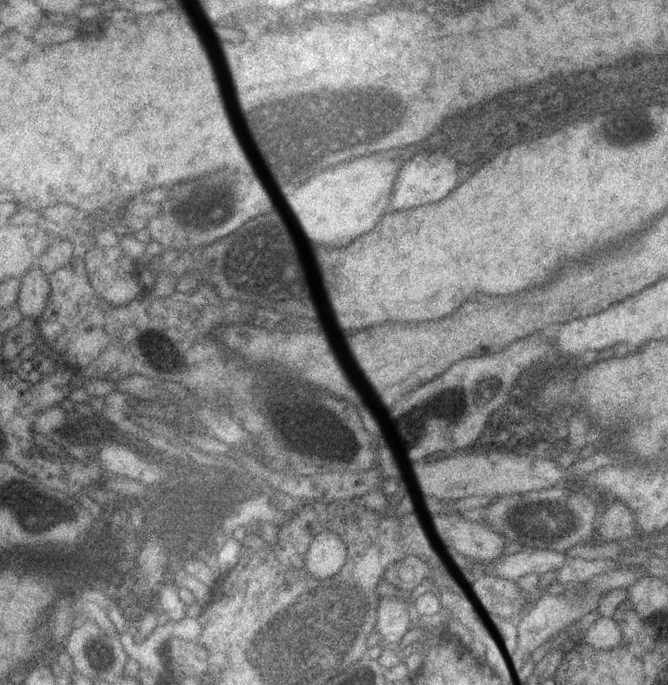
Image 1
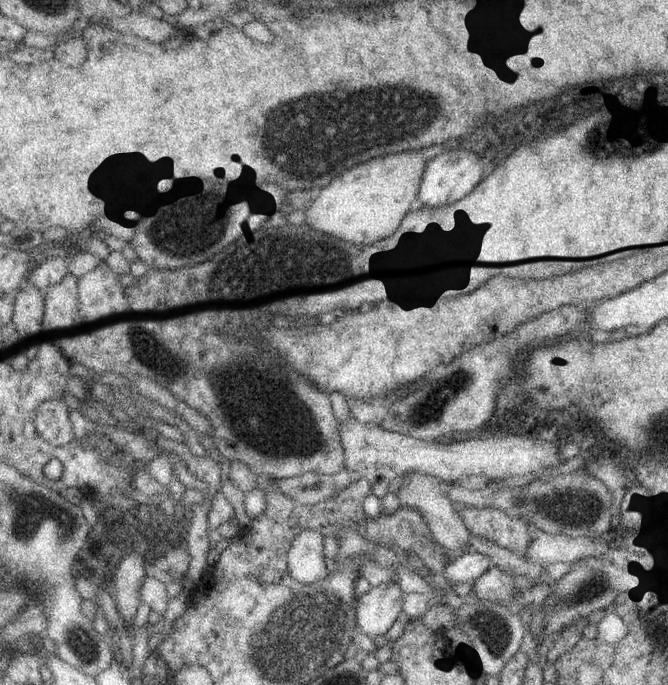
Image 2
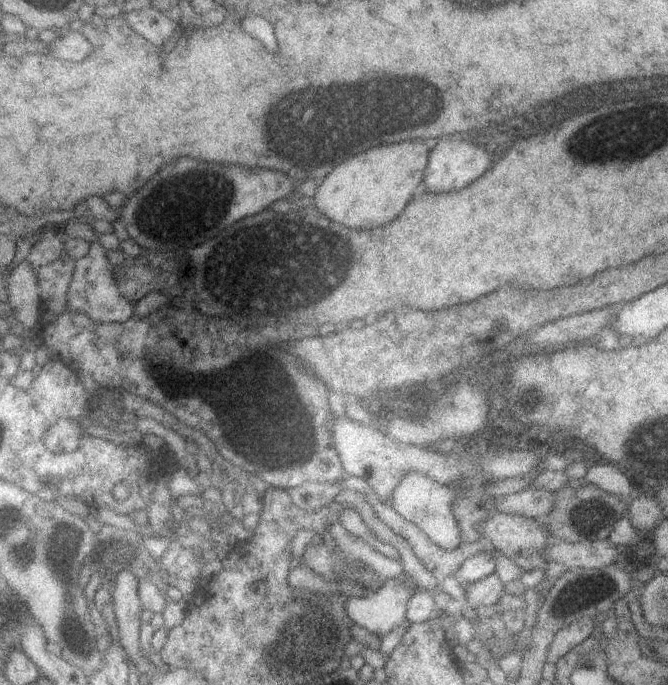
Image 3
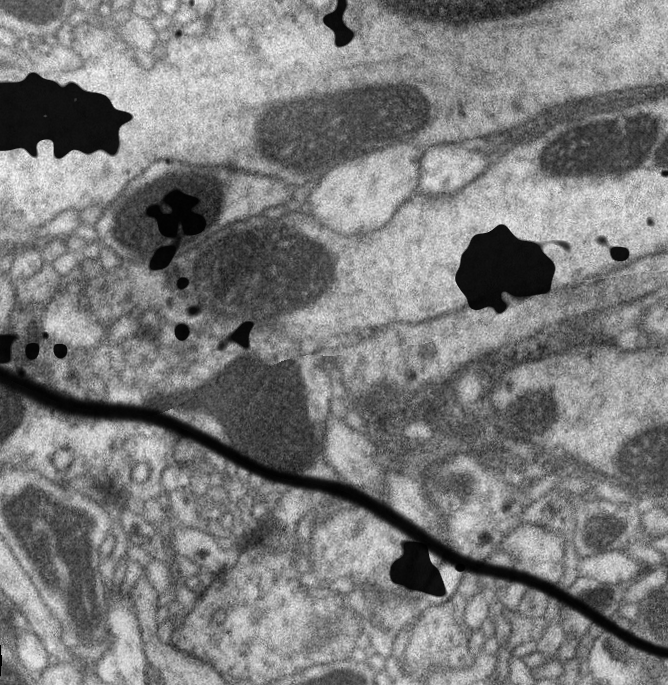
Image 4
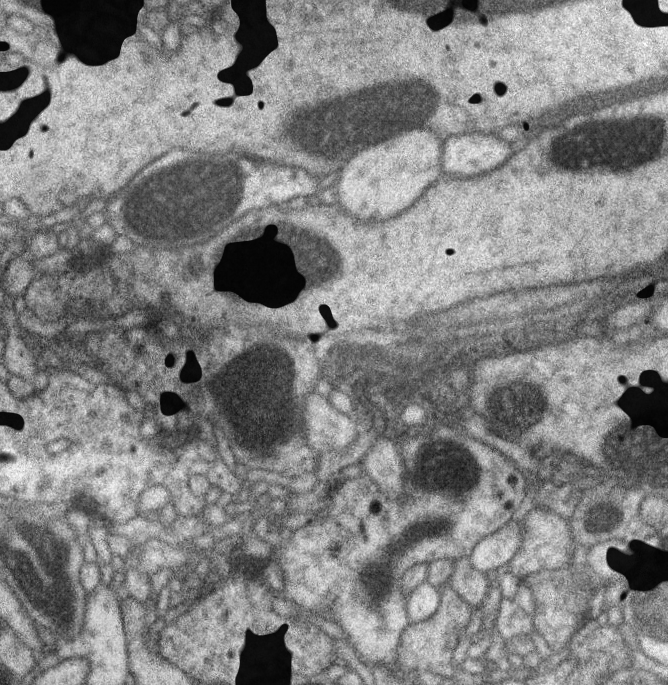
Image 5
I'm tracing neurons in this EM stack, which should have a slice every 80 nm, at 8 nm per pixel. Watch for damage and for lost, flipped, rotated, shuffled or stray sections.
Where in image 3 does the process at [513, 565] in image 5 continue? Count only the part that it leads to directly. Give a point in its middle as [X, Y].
[521, 539]

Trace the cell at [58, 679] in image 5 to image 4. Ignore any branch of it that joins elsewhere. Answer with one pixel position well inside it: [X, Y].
[58, 684]

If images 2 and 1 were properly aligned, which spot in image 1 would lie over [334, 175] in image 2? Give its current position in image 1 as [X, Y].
[313, 174]

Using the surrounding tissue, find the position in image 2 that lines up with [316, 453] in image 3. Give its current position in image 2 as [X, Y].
[314, 443]

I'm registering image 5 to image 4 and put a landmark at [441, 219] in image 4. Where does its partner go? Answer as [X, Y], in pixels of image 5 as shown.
[456, 210]

